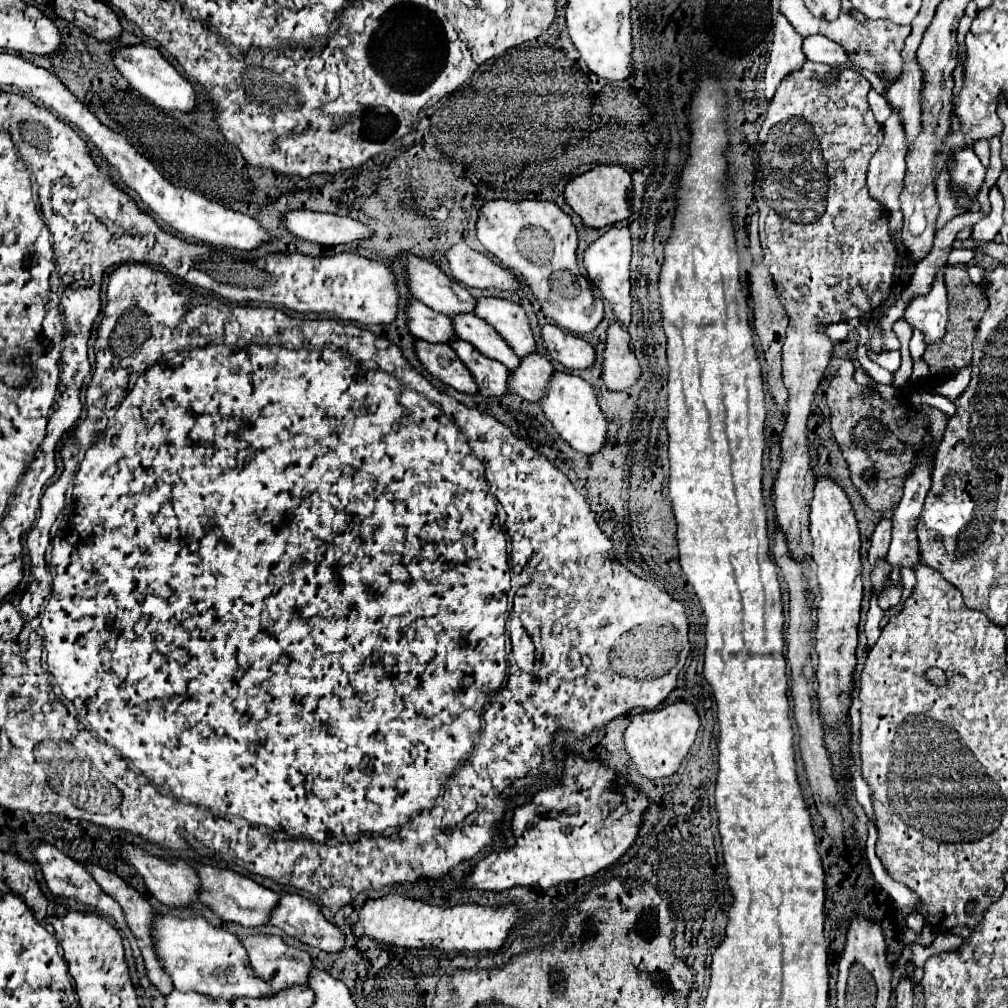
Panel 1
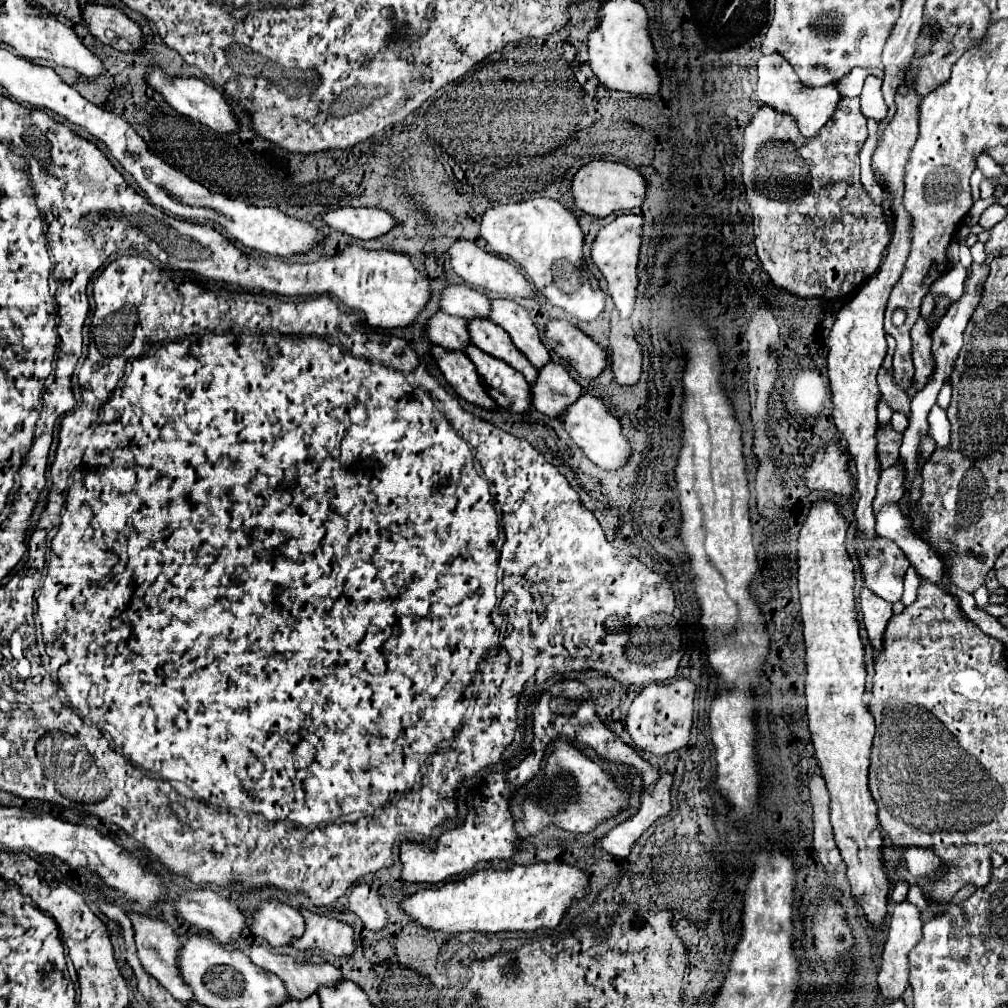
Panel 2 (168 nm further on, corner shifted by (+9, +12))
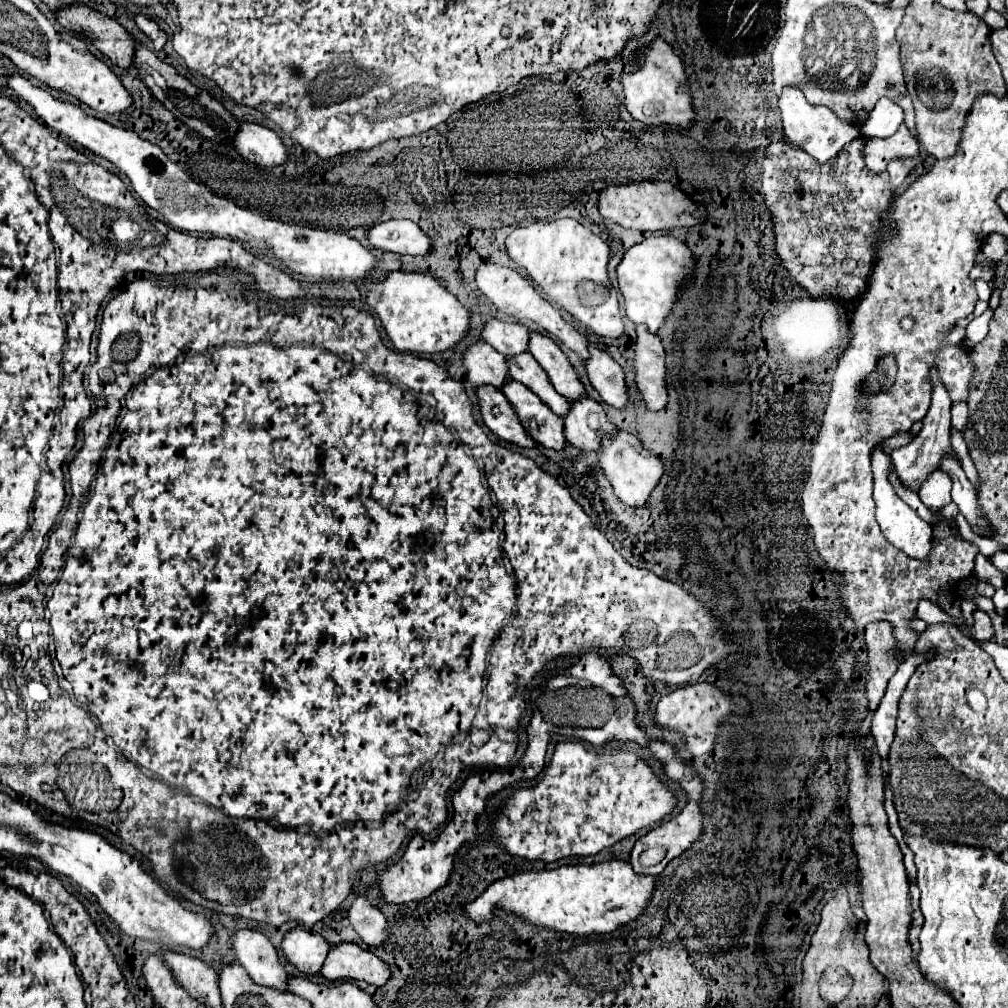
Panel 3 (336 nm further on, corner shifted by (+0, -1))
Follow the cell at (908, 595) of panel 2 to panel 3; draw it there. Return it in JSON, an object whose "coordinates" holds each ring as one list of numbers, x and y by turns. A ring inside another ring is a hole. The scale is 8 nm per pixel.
{"coordinates":[[920,600,916,614,918,614,918,618,922,618,928,624,954,624,958,628,964,626,958,618,954,618,954,616,950,618,950,614,944,614,944,610,940,606,932,604,930,600]]}

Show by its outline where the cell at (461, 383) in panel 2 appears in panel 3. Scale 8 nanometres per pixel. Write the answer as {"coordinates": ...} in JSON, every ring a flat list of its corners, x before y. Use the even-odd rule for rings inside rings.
{"coordinates":[[480,386,476,390,476,396,480,400,480,412,482,412,484,424,500,440,506,440,506,442,512,442,512,444,524,446,524,448,536,446,534,438,524,430,512,404,500,390,492,390,490,386]]}

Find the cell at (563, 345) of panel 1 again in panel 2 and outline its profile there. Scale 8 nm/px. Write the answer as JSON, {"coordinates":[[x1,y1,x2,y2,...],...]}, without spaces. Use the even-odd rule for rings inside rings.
{"coordinates":[[549,321,545,335,551,349,581,377,593,379,603,371,605,351,575,325,567,321]]}

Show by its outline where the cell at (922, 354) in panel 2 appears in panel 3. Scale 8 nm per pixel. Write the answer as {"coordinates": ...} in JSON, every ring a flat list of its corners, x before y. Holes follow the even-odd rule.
{"coordinates":[[932,370,932,382,934,382,932,406,930,406,926,418,922,420,920,434,908,446,898,448,898,450,894,450,890,454,898,478,910,490,918,490,922,486,922,482,928,478,928,474,932,474,934,470,940,468,940,464,942,464,944,458,958,458,956,452,952,450,952,444,950,444,950,406,952,406,952,402,948,398,948,392,944,390,944,386,940,386,936,370]]}

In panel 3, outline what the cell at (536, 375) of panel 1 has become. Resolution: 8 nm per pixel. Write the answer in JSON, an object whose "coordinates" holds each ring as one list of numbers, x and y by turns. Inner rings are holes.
{"coordinates":[[582,398,580,402,572,402,568,418,564,418,566,440,584,452,598,452,602,446,600,432,602,436,618,434,616,424,608,420,602,406,592,398]]}

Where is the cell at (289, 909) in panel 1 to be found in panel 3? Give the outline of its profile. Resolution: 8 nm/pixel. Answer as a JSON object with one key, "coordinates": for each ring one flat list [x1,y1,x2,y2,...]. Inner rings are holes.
{"coordinates":[[346,942,332,948,332,954,328,954,328,962,324,962,322,976,330,982,350,978,362,980,372,986,384,986,390,978,390,968,376,954]]}

